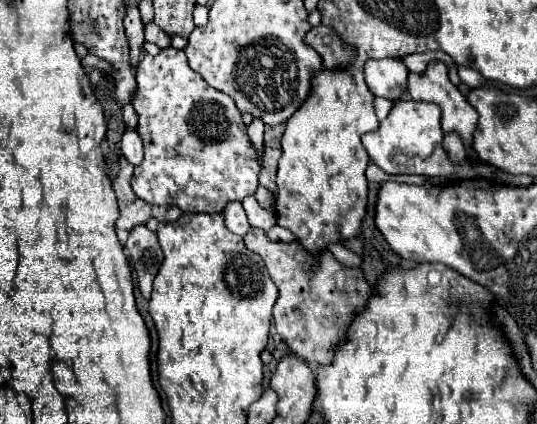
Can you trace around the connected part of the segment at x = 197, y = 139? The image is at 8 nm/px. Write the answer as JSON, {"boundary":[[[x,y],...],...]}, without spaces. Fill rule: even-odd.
{"boundary":[[[167,47],[159,55],[145,55],[137,65],[137,93],[133,107],[139,115],[137,131],[145,145],[145,159],[135,167],[133,191],[137,197],[151,205],[175,205],[181,211],[191,213],[221,213],[229,201],[243,201],[257,189],[259,165],[257,153],[247,137],[247,127],[237,113],[233,99],[205,83],[197,71],[187,63],[183,51]]]}

